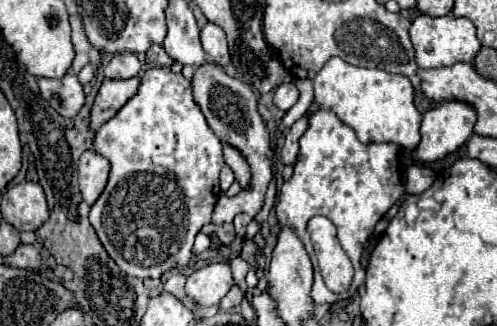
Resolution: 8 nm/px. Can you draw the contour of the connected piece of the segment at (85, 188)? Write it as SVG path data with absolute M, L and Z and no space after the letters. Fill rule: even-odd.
M87 150L79 160L79 186L83 200L93 206L101 196L109 176L109 162L103 156Z

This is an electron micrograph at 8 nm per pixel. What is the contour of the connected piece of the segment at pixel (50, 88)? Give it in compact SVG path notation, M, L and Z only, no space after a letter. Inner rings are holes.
M67 72L59 80L51 78L39 78L39 90L41 96L63 116L63 118L75 118L79 110L85 104L83 86L77 78L77 74Z

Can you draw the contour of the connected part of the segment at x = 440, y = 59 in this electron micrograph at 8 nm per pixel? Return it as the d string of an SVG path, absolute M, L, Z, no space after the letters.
M453 14L431 18L431 16L417 16L411 24L411 42L415 48L415 60L419 68L439 68L453 66L457 62L473 62L473 58L481 50L481 42L475 36L475 26L467 18L455 18Z

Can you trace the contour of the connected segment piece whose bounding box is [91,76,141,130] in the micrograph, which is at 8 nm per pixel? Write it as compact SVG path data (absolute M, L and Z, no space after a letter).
M129 78L129 80L103 80L99 94L95 98L93 110L91 110L91 128L97 130L101 124L111 120L139 90L141 78Z

